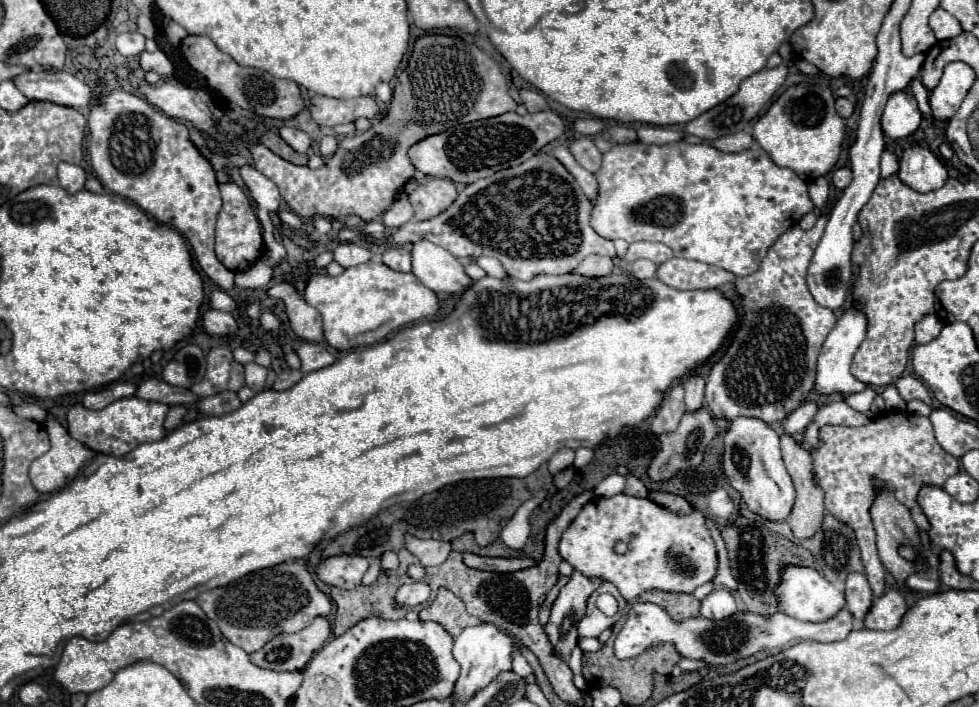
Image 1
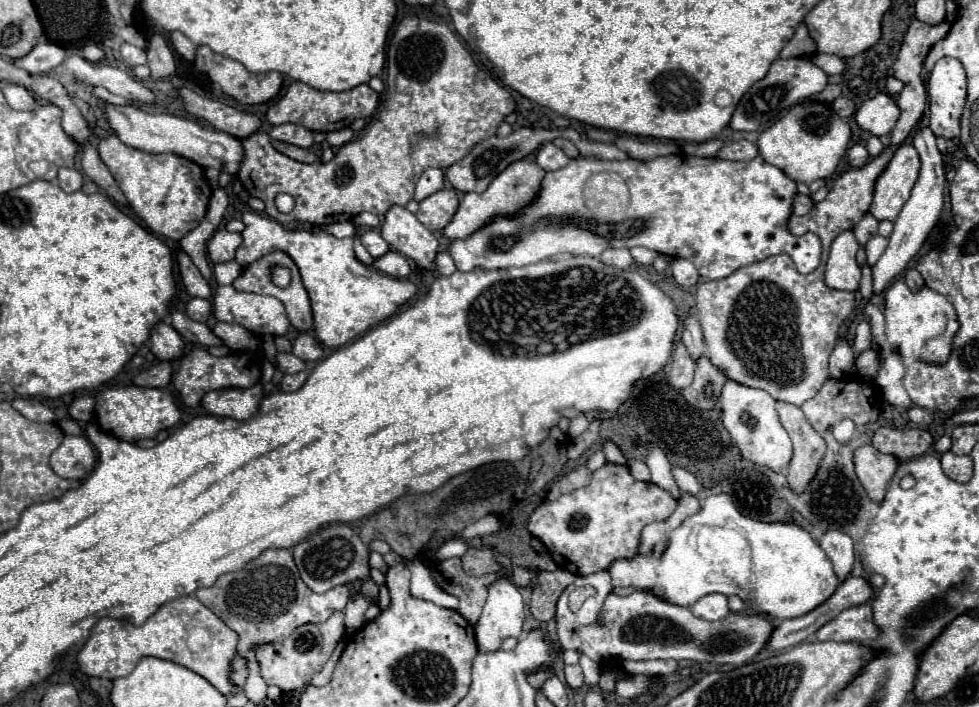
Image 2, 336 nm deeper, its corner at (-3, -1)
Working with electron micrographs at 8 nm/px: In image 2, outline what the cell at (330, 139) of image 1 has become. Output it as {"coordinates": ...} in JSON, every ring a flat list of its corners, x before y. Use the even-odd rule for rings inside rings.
{"coordinates":[[343,128,343,130,335,130,335,132,329,132,327,134,327,142,331,146,335,146,335,148,347,144,351,138,353,138,353,130,351,128]]}

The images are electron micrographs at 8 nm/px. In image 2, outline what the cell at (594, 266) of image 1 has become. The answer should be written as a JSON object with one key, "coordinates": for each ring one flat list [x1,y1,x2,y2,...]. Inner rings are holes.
{"coordinates":[[607,248,603,254,601,254,601,260,609,266,615,266,615,268,631,268,633,266,633,256,629,254,627,248]]}

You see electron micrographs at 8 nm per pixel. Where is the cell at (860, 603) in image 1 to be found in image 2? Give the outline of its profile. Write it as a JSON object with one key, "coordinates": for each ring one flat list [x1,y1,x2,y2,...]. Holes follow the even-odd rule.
{"coordinates":[[825,532,819,540,819,546,827,552,833,562,835,574,839,580,845,580,853,568,853,540,843,532]]}

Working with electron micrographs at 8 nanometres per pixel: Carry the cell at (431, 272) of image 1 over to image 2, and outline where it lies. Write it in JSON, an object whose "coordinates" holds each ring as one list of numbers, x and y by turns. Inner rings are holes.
{"coordinates":[[391,206,385,214,381,236,391,248,415,260,421,270,435,268,435,254,439,242,433,232,429,232,413,212,405,206]]}

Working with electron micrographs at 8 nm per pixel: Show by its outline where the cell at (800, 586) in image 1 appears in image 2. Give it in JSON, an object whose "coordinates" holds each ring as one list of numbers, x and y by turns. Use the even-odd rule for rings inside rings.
{"coordinates":[[715,494,703,500,701,510,681,522,665,540,665,550,657,562,657,586,663,592,663,598,669,604,677,606,691,606,695,604,701,596,707,596,711,592,719,592,725,596,739,596,741,600,745,598,749,606,755,612,767,614,775,620,785,620,785,618,797,618,819,604,823,604,839,586,839,580,833,572,833,564,825,550,809,536,807,530,803,530,797,524,765,524,761,520,753,520,749,516,743,516,735,502,733,496,729,494],[743,550,749,552,749,570,743,568]]}

